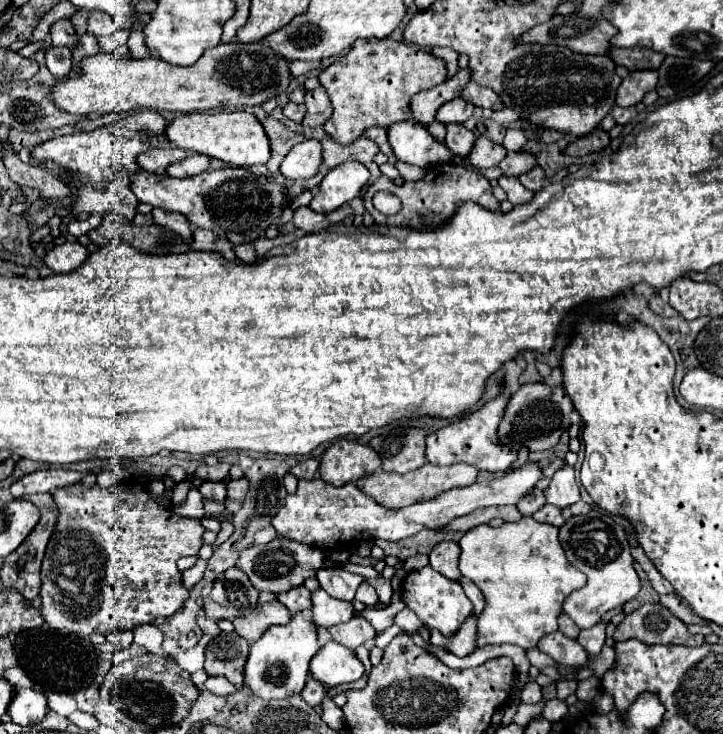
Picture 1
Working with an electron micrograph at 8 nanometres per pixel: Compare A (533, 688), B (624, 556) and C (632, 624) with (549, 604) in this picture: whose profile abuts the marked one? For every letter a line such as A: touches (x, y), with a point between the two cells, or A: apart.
A: apart
B: touches (571, 566)
C: apart

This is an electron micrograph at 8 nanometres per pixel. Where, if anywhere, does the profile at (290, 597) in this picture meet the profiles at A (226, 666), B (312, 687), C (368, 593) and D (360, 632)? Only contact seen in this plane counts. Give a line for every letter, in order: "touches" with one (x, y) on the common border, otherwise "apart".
A: apart
B: apart
C: apart
D: apart

